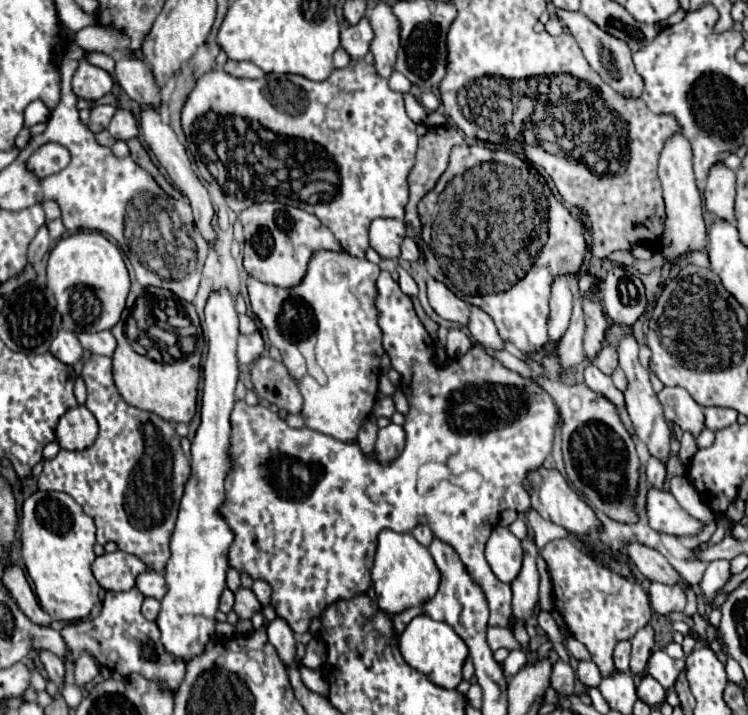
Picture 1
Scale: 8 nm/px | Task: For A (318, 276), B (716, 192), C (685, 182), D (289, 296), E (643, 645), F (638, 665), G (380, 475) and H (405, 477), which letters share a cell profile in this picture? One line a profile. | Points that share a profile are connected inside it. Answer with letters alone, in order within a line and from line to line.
A D
B
C
E F
G H

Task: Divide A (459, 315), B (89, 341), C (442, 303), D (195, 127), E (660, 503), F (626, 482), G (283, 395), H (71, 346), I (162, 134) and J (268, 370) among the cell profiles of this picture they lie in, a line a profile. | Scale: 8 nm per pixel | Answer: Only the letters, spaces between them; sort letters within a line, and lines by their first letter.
A C
B
D
E
F
G J
H
I

